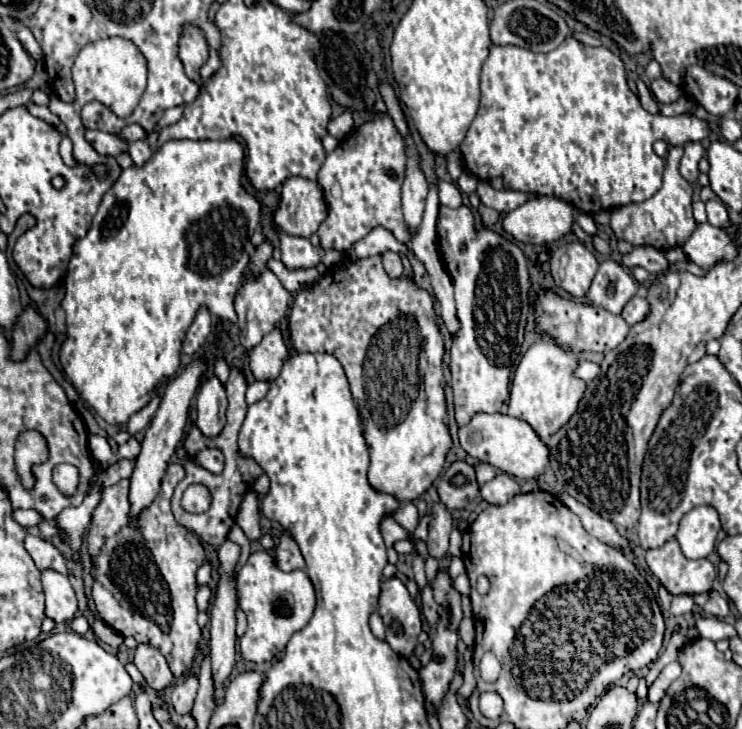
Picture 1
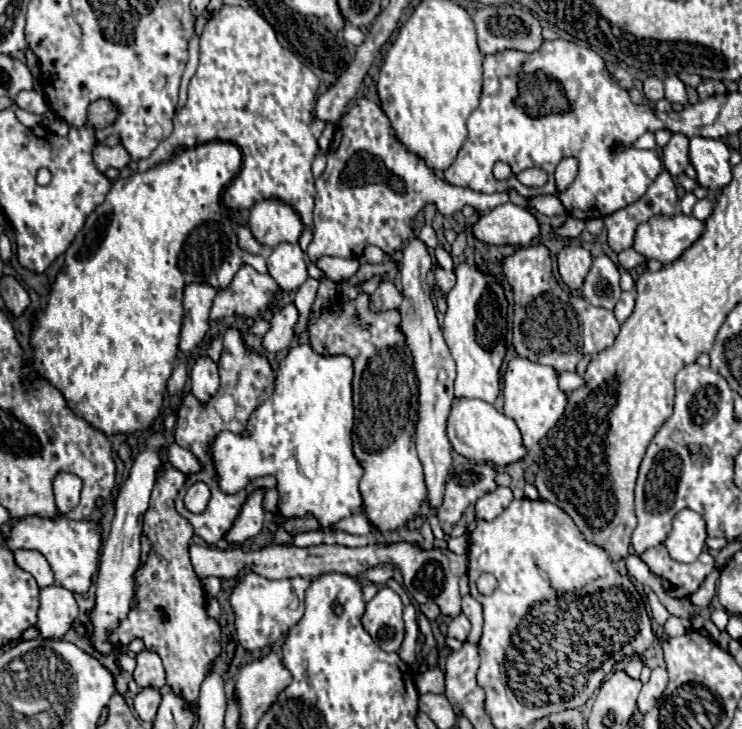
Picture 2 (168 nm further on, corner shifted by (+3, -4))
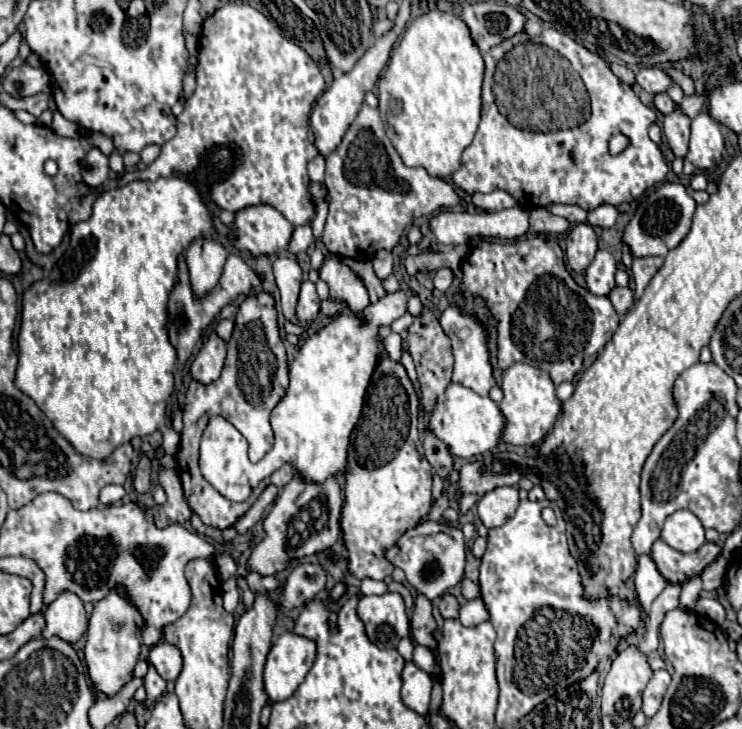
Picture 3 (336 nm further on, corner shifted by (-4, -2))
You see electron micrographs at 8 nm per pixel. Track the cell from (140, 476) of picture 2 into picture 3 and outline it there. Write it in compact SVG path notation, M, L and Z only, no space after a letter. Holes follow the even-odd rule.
M115 586L103 600L99 600L93 608L87 628L87 644L85 644L85 660L89 666L89 676L97 690L107 696L115 696L123 684L131 680L133 666L141 654L141 612L131 604L125 586Z

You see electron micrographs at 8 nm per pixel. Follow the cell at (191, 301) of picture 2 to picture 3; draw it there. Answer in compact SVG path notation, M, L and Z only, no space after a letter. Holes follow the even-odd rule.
M201 238L201 242L193 242L193 246L189 246L185 260L195 298L205 298L217 286L223 274L227 250L219 242Z

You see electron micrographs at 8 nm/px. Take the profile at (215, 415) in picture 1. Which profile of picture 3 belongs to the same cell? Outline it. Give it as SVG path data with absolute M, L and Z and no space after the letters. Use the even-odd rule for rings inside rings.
M213 332L201 346L191 362L191 376L201 384L213 384L219 380L225 362L225 342Z

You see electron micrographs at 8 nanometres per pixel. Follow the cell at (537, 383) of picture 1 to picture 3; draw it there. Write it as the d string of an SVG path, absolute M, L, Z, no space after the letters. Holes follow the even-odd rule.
M517 362L509 370L505 370L501 380L501 390L505 396L499 408L507 420L503 442L515 444L515 446L527 446L543 440L543 436L555 426L557 416L561 414L561 402L555 396L555 384L549 372Z

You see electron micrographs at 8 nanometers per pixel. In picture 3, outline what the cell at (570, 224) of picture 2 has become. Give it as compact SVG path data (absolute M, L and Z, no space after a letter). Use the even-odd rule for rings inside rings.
M547 208L531 210L531 232L533 234L565 234L571 228L571 222L561 216L549 214Z

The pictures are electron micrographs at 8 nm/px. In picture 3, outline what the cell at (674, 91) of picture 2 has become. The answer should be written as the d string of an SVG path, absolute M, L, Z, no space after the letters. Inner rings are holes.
M703 110L691 120L691 140L689 140L689 152L687 160L703 170L715 170L725 152L725 136L721 132L721 126L709 118L709 114Z

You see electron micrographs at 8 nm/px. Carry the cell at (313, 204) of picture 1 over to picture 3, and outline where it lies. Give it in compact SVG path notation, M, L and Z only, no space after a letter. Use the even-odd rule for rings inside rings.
M249 206L235 214L235 246L251 254L277 254L289 248L295 226L273 206Z

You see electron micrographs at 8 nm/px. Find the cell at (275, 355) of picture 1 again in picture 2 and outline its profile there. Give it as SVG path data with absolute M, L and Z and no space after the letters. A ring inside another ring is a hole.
M288 302L272 316L272 328L264 336L264 348L268 352L280 352L294 340L294 326L298 322L298 310L294 302Z

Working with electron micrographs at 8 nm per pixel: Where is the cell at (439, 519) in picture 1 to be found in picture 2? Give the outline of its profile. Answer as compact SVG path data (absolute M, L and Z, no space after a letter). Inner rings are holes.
M414 238L404 248L404 258L400 264L400 278L402 278L402 296L404 302L400 306L400 328L406 336L406 346L410 348L412 360L414 360L414 372L418 380L418 422L416 422L416 450L418 458L424 466L424 478L428 488L430 506L438 508L442 504L444 496L444 482L452 466L452 446L446 438L446 420L450 412L450 404L454 400L454 378L456 378L456 366L450 356L450 350L442 338L440 324L436 320L436 312L430 300L430 286L426 284L426 276L432 270L432 258L428 254L428 248L422 240Z

